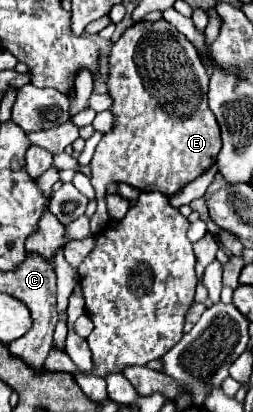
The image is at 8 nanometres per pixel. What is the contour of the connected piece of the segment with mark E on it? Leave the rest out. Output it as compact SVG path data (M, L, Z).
M165 20L159 22L135 22L129 26L121 38L113 44L109 56L109 78L107 94L111 98L109 112L115 122L113 128L99 142L95 156L91 160L91 184L97 192L97 212L91 216L91 232L99 232L109 224L109 214L105 206L105 192L111 182L125 182L141 192L163 192L165 196L175 196L189 182L205 174L217 160L221 150L221 130L217 118L213 116L209 102L209 72L205 70L195 46Z

